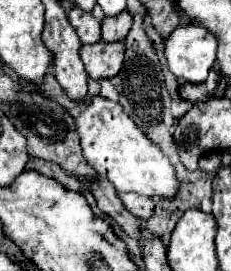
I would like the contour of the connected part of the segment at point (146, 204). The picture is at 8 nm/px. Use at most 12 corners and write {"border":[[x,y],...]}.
{"border":[[117,193],[139,219],[153,215],[153,201],[137,193]]}

